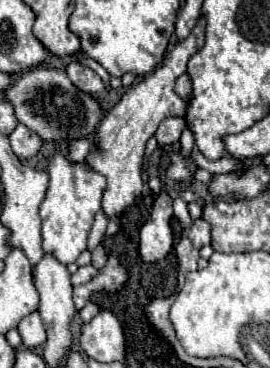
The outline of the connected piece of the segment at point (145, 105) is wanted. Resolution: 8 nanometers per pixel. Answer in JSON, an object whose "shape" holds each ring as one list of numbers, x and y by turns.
{"shape":[[201,17,195,25,195,29,189,33,189,37,181,43,177,43,163,63,149,75,143,77,137,85,133,85,123,99,105,115,101,121,95,137,93,137,93,151,85,157,85,165,91,171,97,171,105,177,107,187,103,191,101,199,101,209,107,217,115,217,123,213,139,195,143,189,143,179,141,179,141,167,143,167,143,153,145,153,145,143,149,137,155,135,159,123,167,117,185,117,187,111,187,101,183,101,179,95,175,95,175,79,187,71,187,61,191,55,195,55,205,43,205,19]]}

